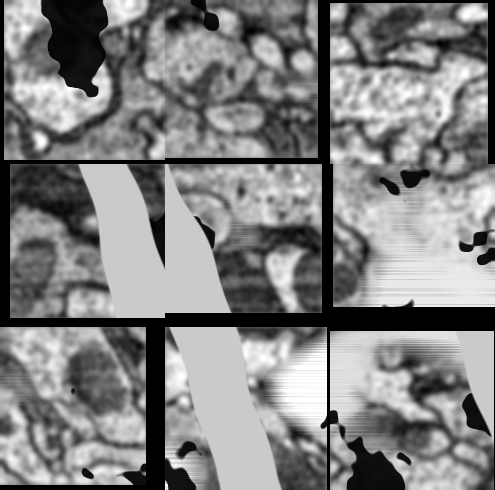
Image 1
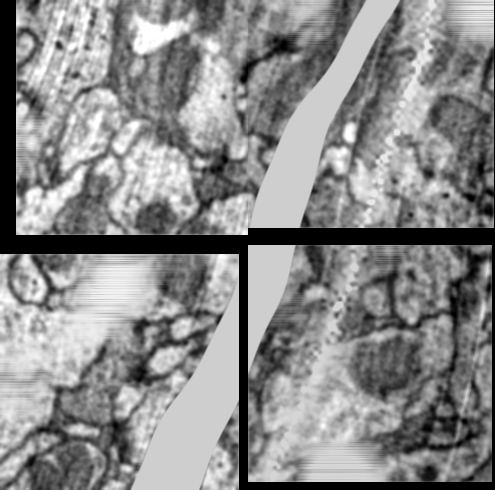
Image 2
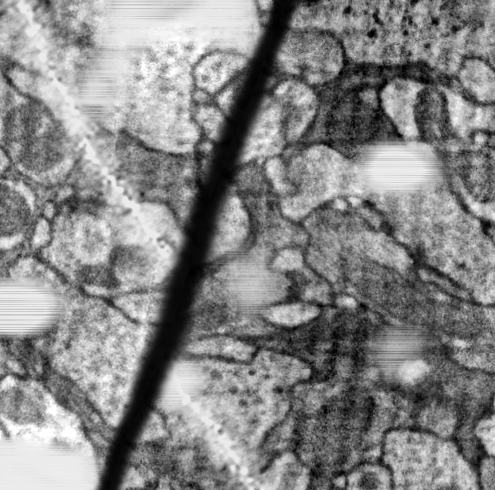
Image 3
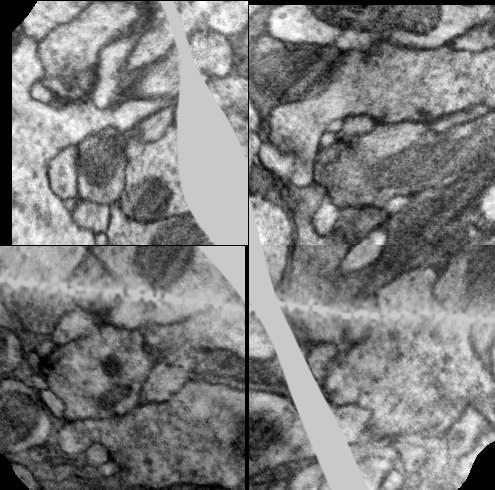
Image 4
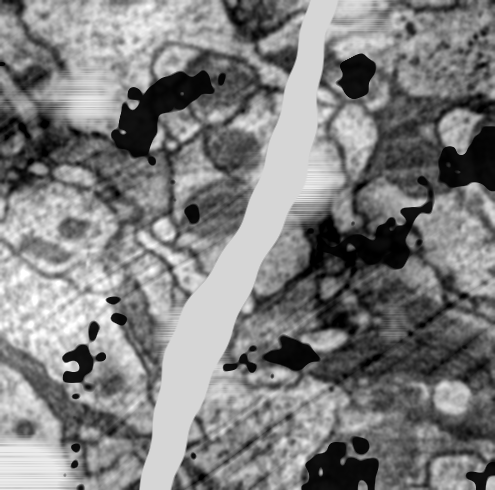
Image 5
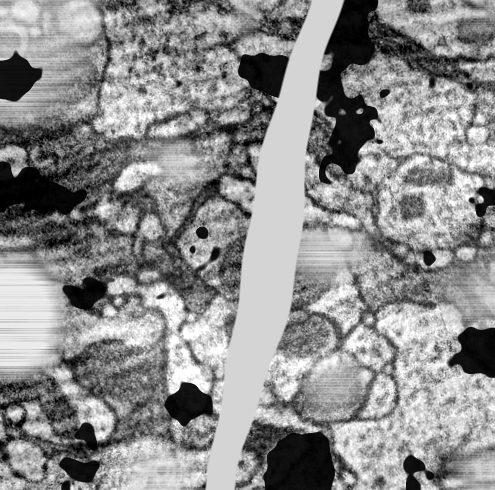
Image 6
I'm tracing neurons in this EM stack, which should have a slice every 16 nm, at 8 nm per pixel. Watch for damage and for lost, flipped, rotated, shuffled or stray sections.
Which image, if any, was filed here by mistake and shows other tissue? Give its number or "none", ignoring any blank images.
none

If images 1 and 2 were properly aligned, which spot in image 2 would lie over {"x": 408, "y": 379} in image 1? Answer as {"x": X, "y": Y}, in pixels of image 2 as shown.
{"x": 38, "y": 190}

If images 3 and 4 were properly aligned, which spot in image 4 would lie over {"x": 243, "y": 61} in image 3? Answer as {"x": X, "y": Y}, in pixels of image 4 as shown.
{"x": 73, "y": 149}

